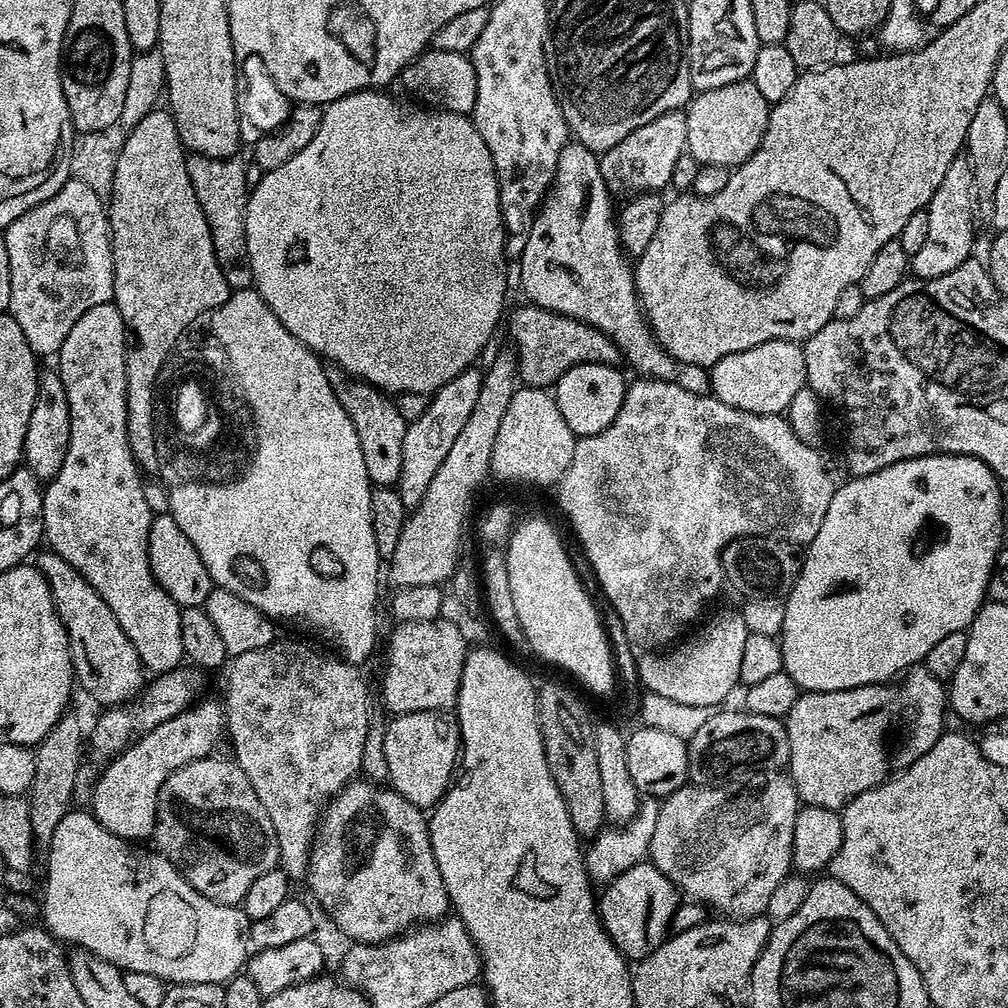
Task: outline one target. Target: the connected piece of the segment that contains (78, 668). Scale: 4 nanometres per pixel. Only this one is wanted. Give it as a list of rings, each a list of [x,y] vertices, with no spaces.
[[[41,551],[35,557],[34,564],[46,578],[52,591],[56,613],[64,623],[68,645],[72,651],[75,683],[79,687],[81,684],[100,706],[119,706],[135,701],[145,687],[146,669],[140,661],[138,650],[134,650],[134,642],[126,638],[110,606],[106,606],[98,590],[94,590],[94,586],[90,586],[90,582],[86,582],[86,578],[82,578],[82,574],[78,574],[78,570],[74,570],[74,566],[70,566],[70,562],[66,562],[66,558],[56,552]]]

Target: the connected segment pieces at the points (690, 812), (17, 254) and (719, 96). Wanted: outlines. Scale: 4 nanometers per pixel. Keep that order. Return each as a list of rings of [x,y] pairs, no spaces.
[[[784,774],[773,776],[776,777],[761,792],[753,796],[736,796],[733,800],[728,800],[723,787],[694,783],[663,797],[658,826],[654,826],[654,834],[648,843],[650,863],[662,870],[662,874],[666,874],[666,878],[670,878],[685,897],[693,896],[704,904],[713,904],[720,911],[717,913],[725,917],[761,915],[764,907],[771,902],[772,895],[779,890],[788,868],[793,867],[794,822],[802,807],[791,779]]]
[[[70,178],[58,194],[3,229],[2,238],[10,258],[8,312],[22,326],[22,334],[37,357],[55,357],[70,334],[70,326],[90,306],[109,303],[114,294],[112,238],[105,201],[86,183]]]
[[[751,78],[730,82],[726,86],[696,92],[686,108],[687,152],[699,162],[710,166],[735,169],[758,150],[764,140],[770,105]]]

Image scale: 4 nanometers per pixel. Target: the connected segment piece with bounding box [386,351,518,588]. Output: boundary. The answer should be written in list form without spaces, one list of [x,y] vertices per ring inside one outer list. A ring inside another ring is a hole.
[[[511,351],[498,353],[496,360],[490,361],[483,373],[482,390],[474,402],[474,410],[470,410],[470,418],[466,418],[466,426],[462,426],[458,438],[454,438],[454,446],[450,446],[442,466],[438,466],[438,474],[430,478],[430,486],[426,486],[422,502],[409,511],[402,526],[398,546],[394,546],[394,554],[390,558],[389,564],[392,565],[386,568],[387,579],[389,576],[396,588],[443,585],[443,580],[444,583],[451,581],[461,563],[464,523],[468,520],[468,511],[480,483],[489,479],[494,438],[498,438],[498,426],[502,426],[506,406],[510,406],[510,398],[514,398],[518,387],[515,355]]]

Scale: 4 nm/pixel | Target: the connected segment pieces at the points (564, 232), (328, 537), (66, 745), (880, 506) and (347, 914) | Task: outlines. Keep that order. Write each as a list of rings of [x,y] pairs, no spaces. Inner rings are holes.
[[[569,142],[558,154],[558,166],[552,179],[548,193],[536,212],[534,226],[528,235],[526,250],[518,254],[520,260],[520,284],[531,303],[581,320],[584,324],[602,330],[616,345],[621,353],[632,363],[632,368],[641,377],[649,380],[665,380],[671,384],[682,386],[682,390],[690,390],[694,394],[705,394],[710,388],[710,372],[707,367],[679,363],[657,340],[640,307],[636,294],[636,277],[633,265],[620,243],[618,212],[612,209],[613,193],[608,191],[602,178],[600,156],[586,146]]]
[[[255,287],[229,291],[226,302],[222,302],[222,306],[218,306],[217,309],[219,315],[210,316],[210,326],[219,333],[219,339],[226,346],[226,352],[232,352],[232,364],[236,364],[236,373],[239,374],[240,380],[244,380],[248,399],[252,400],[252,407],[256,408],[255,424],[260,424],[260,453],[256,456],[252,472],[248,472],[248,476],[244,476],[240,484],[228,484],[228,488],[204,488],[204,483],[201,482],[190,484],[189,488],[180,488],[176,496],[169,496],[169,513],[174,522],[182,526],[182,534],[186,534],[190,542],[194,542],[194,550],[198,550],[215,587],[230,590],[238,594],[238,598],[246,598],[250,606],[258,606],[258,610],[265,612],[274,622],[281,625],[293,624],[294,627],[325,640],[329,644],[327,647],[348,663],[363,665],[363,660],[376,648],[376,599],[380,596],[382,558],[378,554],[378,545],[374,543],[374,526],[370,522],[370,498],[374,485],[366,474],[366,462],[362,462],[362,446],[358,446],[358,430],[354,430],[354,422],[350,422],[346,410],[342,410],[342,402],[338,402],[330,386],[321,357],[310,351],[302,342],[298,342],[298,338],[294,338],[294,334],[290,334],[290,330],[286,330],[286,326],[278,322],[278,314],[274,314],[274,310],[266,306],[266,302]],[[304,544],[308,544],[308,548],[315,552],[317,550],[312,544],[315,544],[318,550],[332,552],[333,558],[344,567],[344,573],[337,580],[331,580],[330,577],[323,576],[323,571],[308,572],[308,568],[304,568]]]
[[[72,715],[61,716],[46,738],[42,738],[34,748],[34,782],[30,782],[26,799],[30,806],[32,839],[40,846],[51,845],[58,822],[62,822],[62,818],[73,807],[72,795],[76,792],[76,779],[80,776],[80,751],[84,744],[86,748],[86,728],[80,725],[78,717]]]
[[[935,452],[929,456],[906,458],[874,474],[852,476],[841,488],[839,485],[830,498],[826,518],[822,518],[822,530],[818,530],[812,543],[807,545],[798,578],[784,600],[786,618],[783,633],[779,637],[784,659],[783,671],[788,672],[796,685],[806,692],[833,692],[867,684],[882,684],[891,681],[891,676],[899,677],[905,670],[919,665],[926,658],[926,654],[930,654],[931,648],[941,638],[946,638],[946,634],[965,631],[976,617],[980,605],[985,603],[992,567],[1005,543],[1004,496],[1000,493],[1000,487],[1000,477],[993,474],[986,462],[953,452]]]
[[[356,778],[345,784],[331,800],[327,801],[318,821],[318,831],[312,837],[312,852],[308,855],[306,885],[308,884],[309,890],[312,891],[313,898],[320,903],[321,910],[349,936],[349,941],[357,944],[380,944],[383,940],[396,939],[413,926],[424,926],[429,922],[436,922],[447,917],[450,912],[450,901],[446,886],[442,882],[442,874],[438,870],[438,862],[434,858],[425,813],[421,809],[415,808],[410,802],[403,800],[391,787],[381,786],[368,778],[360,779]]]

